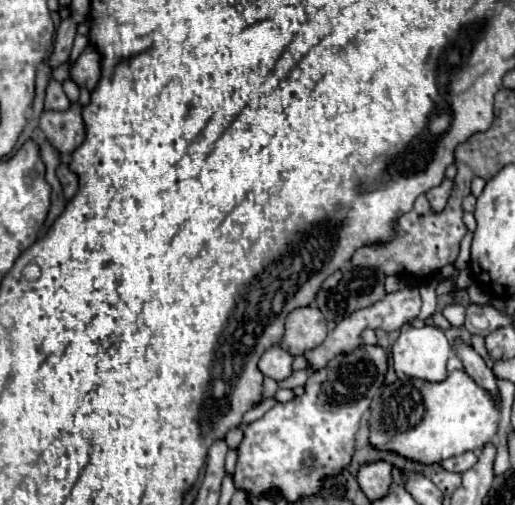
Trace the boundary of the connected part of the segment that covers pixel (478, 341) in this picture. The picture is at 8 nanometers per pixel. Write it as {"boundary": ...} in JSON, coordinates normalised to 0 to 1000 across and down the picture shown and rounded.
{"boundary":[[[917,663],[913,679],[917,687],[924,693],[924,697],[928,697],[928,701],[932,701],[936,709],[940,709],[944,723],[950,729],[955,729],[959,717],[957,713],[951,713],[951,707],[948,705],[948,697],[942,687],[940,669],[936,665]]]}

